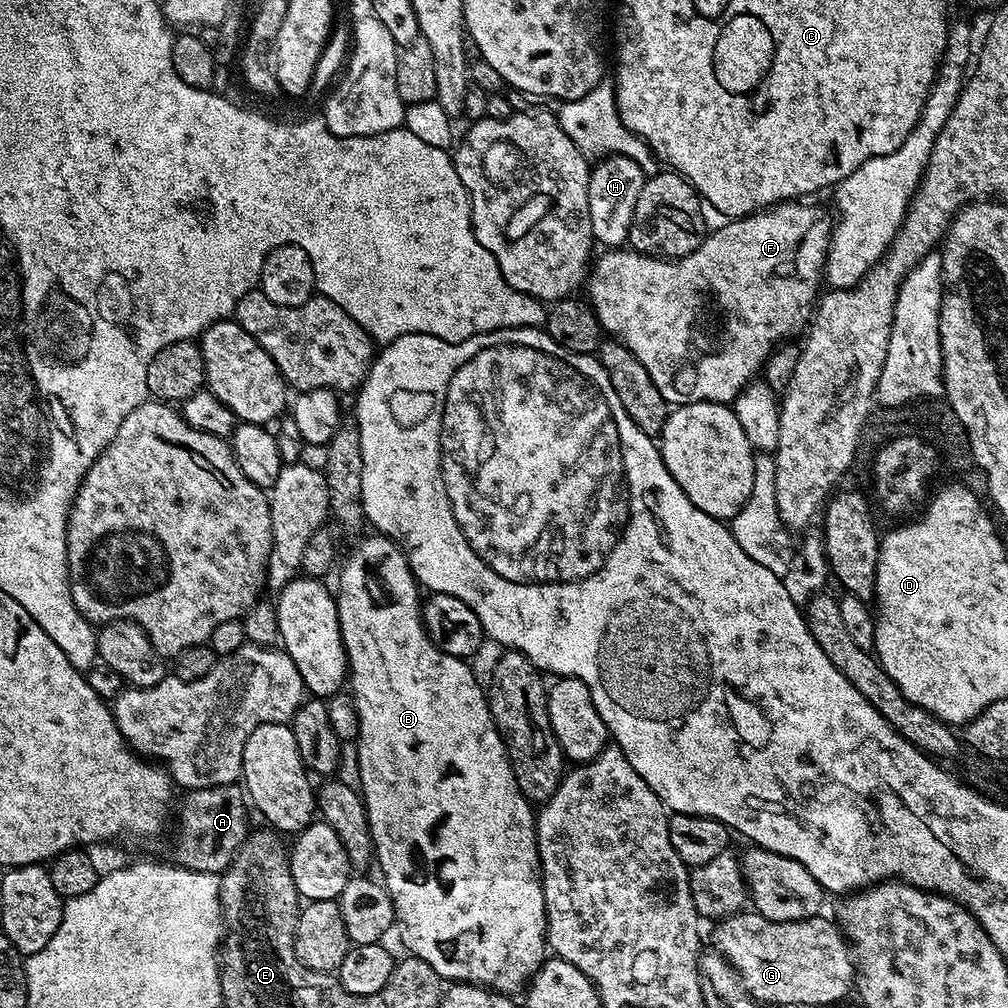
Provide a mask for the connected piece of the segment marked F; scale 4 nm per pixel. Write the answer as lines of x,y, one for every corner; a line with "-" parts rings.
785,202
783,204
773,204
770,210
761,210
752,213
750,216
741,216
739,218
729,219
727,222
724,222
724,225
722,225
717,232
709,231
707,235
705,235
704,241
698,246
698,250
694,250
690,254
680,257
679,260
670,260
658,256
641,256
640,253
633,252
631,250
604,250
601,251
601,256
599,253
599,255
595,257
594,263
590,268
590,275
586,280
586,292
588,288
588,296
586,295
587,303
591,304
593,310
595,310
601,329
603,329
603,331
607,333
609,337
615,338
616,340
620,341
621,344
624,344
625,347
631,350
633,352
633,356
638,358
638,362
640,362
642,366
649,371
651,381
654,382
654,386
658,388
659,394
662,394
662,398
665,399
665,402
669,406
679,406
682,404
702,404
705,402
710,404
731,405
738,393
740,393
747,384
751,384
753,380
757,379
757,377
761,375
762,369
764,365
768,363
768,358
772,355
774,349
785,342
791,341
793,339
792,335
794,335
795,332
801,331
800,333
803,333
805,331
806,325
809,323
810,317
813,315
814,305
817,303
818,297
822,292
822,287
820,288
820,280
822,284
822,281
826,276
828,245
831,241
833,230
833,225
830,223
830,220
828,224
827,214
824,213
822,209
815,208
814,205
808,203
812,202

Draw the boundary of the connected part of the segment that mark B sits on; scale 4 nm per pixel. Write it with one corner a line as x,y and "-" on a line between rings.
379,534
365,535
360,545
352,552
352,557
341,563
340,568
340,592
335,593
336,609
338,610
338,618
340,619
340,629
342,630
342,642
344,649
348,655
348,666
350,669
350,688
352,684
351,695
354,697
356,705
356,713
358,714
358,724
360,726
360,734
356,737
354,743
356,745
356,753
358,754
358,770
360,771
359,791
364,797
364,805
366,806
366,814
370,822
370,834
374,845
374,860
378,865
380,863
380,872
382,883
388,890
389,897
393,900
393,909
396,912
395,923
400,928
400,936
404,939
404,944
408,947
407,951
419,958
422,962
430,962
430,966
438,973
441,981
455,982
458,984
476,984
480,988
491,988
494,992
503,992
505,996
515,997
516,992
523,993
527,989
531,979
535,976
546,959
546,941
548,938
548,919
546,918
546,910
544,909
544,882
540,879
540,855
538,854
538,846
536,845
536,817
534,815
533,805
520,792
518,782
514,778
514,770
512,763
508,760
508,749
504,747
504,739
501,738
500,732
496,728
496,723
492,717
492,711
488,708
488,698
486,688
483,683
476,681
476,676
472,673
471,663
465,662
461,657
451,656
442,651
438,645
428,637
428,631
424,629
424,613
422,611
422,593
421,585
418,583
416,575
413,574
412,568
408,564
408,557
405,556
403,548
395,544
393,540

